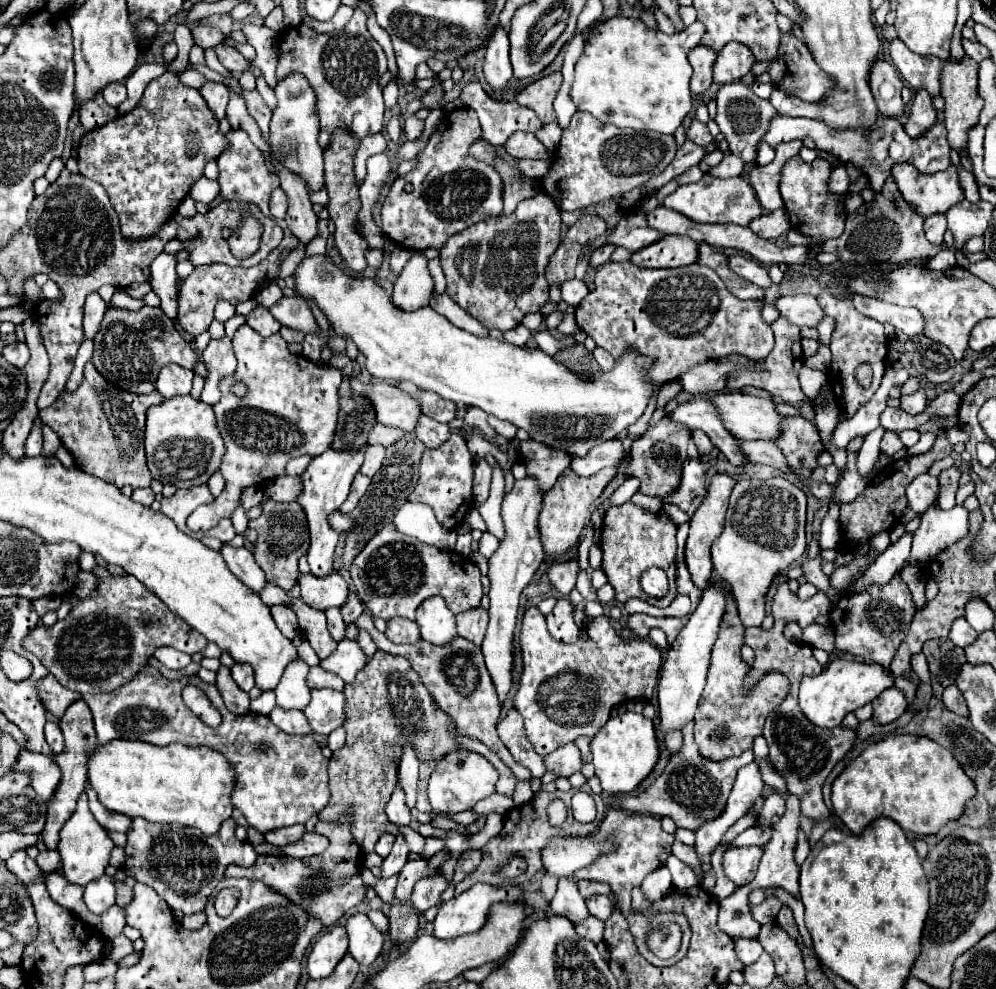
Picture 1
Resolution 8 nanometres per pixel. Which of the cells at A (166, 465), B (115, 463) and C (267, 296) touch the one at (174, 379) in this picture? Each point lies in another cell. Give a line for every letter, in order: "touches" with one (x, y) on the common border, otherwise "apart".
A: touches (177, 396)
B: touches (159, 393)
C: apart

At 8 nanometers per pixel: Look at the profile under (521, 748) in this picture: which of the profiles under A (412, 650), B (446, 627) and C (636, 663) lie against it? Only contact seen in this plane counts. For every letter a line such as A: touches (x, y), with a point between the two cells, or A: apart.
A: touches (510, 752)
B: apart
C: touches (526, 734)

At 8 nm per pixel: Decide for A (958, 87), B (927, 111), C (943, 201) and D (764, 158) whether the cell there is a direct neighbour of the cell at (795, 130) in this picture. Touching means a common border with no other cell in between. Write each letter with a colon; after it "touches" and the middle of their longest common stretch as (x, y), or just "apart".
A: touches (946, 136)
B: touches (921, 135)
C: touches (917, 169)
D: touches (768, 144)

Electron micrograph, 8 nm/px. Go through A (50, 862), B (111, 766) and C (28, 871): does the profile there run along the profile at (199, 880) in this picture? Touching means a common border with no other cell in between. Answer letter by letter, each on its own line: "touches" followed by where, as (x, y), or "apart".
A: apart
B: touches (182, 824)
C: apart

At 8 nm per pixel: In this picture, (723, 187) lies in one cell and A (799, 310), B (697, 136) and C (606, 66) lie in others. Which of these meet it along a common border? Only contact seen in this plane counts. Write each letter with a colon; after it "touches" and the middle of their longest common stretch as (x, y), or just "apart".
A: apart
B: apart
C: apart

